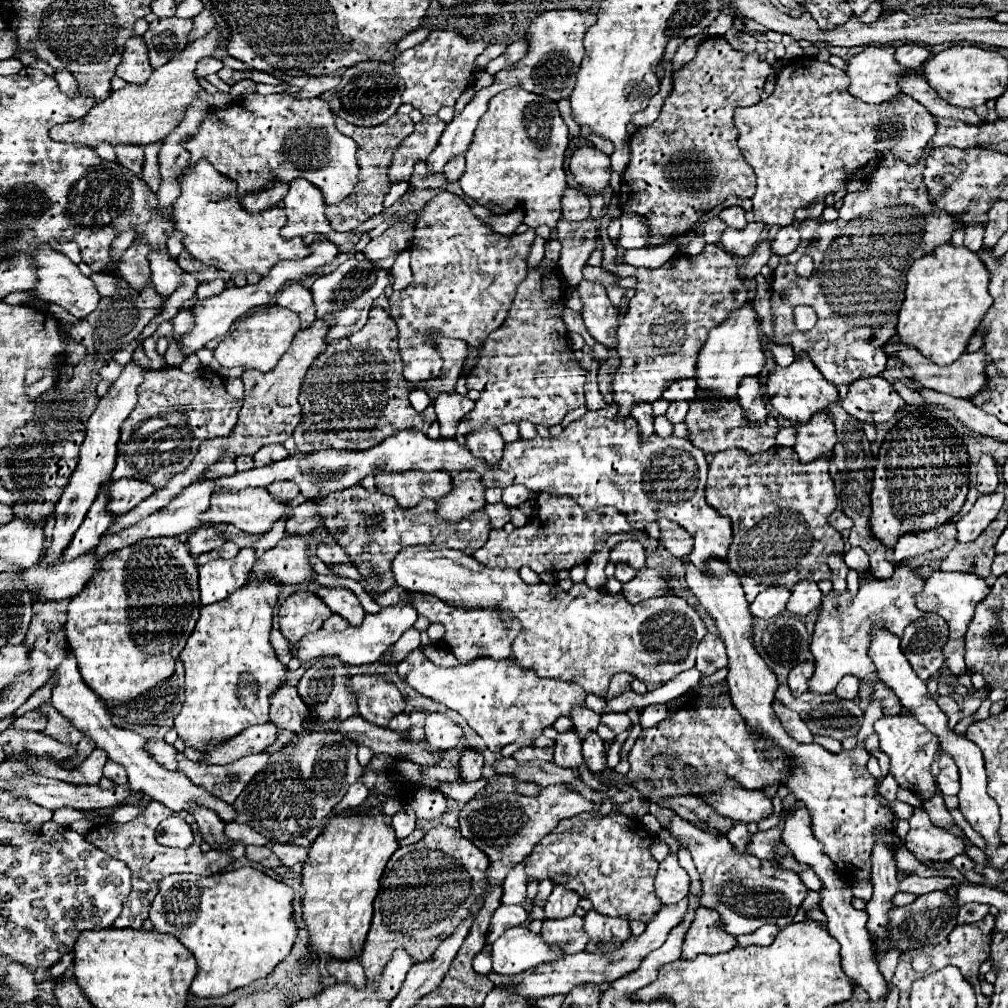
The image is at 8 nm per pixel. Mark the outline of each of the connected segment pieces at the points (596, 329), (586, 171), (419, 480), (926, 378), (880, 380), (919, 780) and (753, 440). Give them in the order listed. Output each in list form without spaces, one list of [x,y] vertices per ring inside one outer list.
[[[582,279],[578,283],[578,295],[582,301],[582,319],[588,333],[604,343],[606,347],[616,347],[616,327],[618,327],[618,309],[610,303],[604,287],[596,281]]]
[[[580,147],[570,159],[570,171],[574,181],[586,191],[602,191],[610,183],[610,157],[596,147]]]
[[[404,471],[404,473],[378,473],[376,487],[394,495],[402,507],[414,507],[422,497],[440,499],[452,489],[452,477],[446,471]]]
[[[980,351],[964,353],[952,365],[944,365],[944,367],[932,361],[912,365],[910,379],[920,383],[922,387],[928,387],[940,393],[970,399],[986,385],[986,379],[984,379],[986,365],[988,365],[988,357],[984,353]]]
[[[862,377],[850,383],[850,391],[842,401],[848,415],[862,423],[878,425],[894,419],[904,411],[904,399],[884,377]]]
[[[882,715],[874,723],[874,731],[880,737],[880,749],[890,757],[890,773],[898,781],[900,787],[912,789],[924,799],[932,797],[936,793],[936,783],[930,773],[930,765],[934,757],[938,755],[938,739],[912,715]]]
[[[696,395],[696,399],[690,403],[690,411],[686,417],[688,425],[688,439],[702,449],[704,453],[718,453],[730,447],[738,447],[748,451],[750,455],[754,453],[764,453],[774,445],[774,437],[778,433],[778,423],[774,417],[768,417],[764,425],[754,425],[746,419],[742,407],[738,401],[728,401],[728,399],[716,399],[714,395]]]

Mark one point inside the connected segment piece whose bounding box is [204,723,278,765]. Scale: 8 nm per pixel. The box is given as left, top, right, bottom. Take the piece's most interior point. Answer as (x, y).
(256, 738)

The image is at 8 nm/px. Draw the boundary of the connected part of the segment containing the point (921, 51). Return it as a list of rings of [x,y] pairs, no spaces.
[[[904,43],[900,47],[896,47],[896,53],[894,53],[896,61],[902,65],[902,67],[908,67],[908,69],[920,69],[922,63],[930,57],[928,49],[922,47],[922,45],[914,45],[914,43]]]

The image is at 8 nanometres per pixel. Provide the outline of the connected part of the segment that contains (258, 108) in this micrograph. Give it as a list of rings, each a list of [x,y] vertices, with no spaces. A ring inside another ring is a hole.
[[[288,93],[278,95],[250,95],[246,99],[234,101],[228,109],[210,109],[204,117],[200,131],[184,141],[184,147],[190,151],[190,165],[198,159],[208,159],[222,175],[234,179],[238,183],[238,193],[246,195],[252,191],[260,191],[272,183],[272,179],[280,179],[290,183],[292,179],[308,179],[316,187],[324,191],[326,205],[334,205],[344,201],[358,183],[360,165],[356,161],[358,145],[350,137],[342,135],[336,125],[332,111],[326,101],[322,99],[294,99]]]

